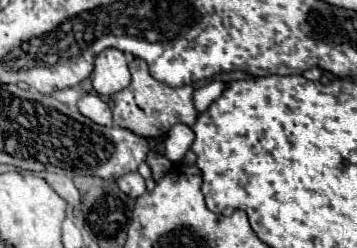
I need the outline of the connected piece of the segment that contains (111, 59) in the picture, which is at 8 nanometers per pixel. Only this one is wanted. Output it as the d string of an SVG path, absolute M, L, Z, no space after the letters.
M106 49L100 55L96 55L92 85L96 93L102 97L108 97L126 89L130 85L128 57L116 49Z

